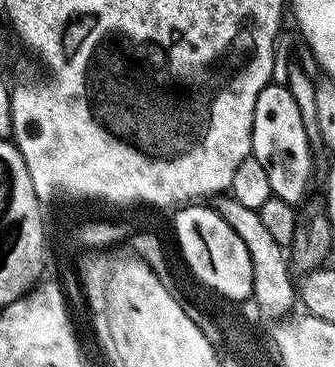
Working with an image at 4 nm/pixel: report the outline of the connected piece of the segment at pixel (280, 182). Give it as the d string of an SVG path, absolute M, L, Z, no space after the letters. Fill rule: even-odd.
M268 83L257 97L251 126L251 155L264 166L272 196L299 205L304 202L303 194L306 193L307 182L311 179L313 152L309 149L303 118L297 110L297 101L293 101L290 87L278 87L277 83Z

